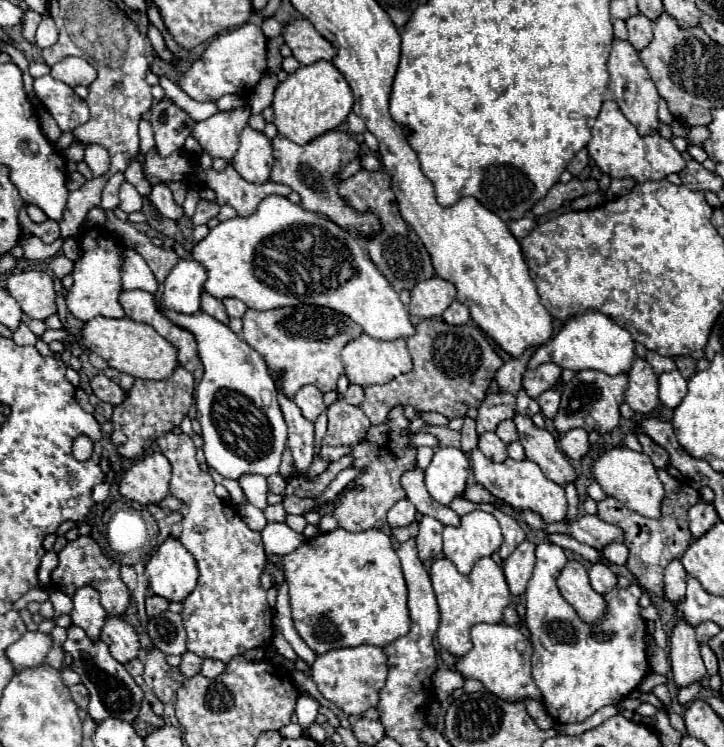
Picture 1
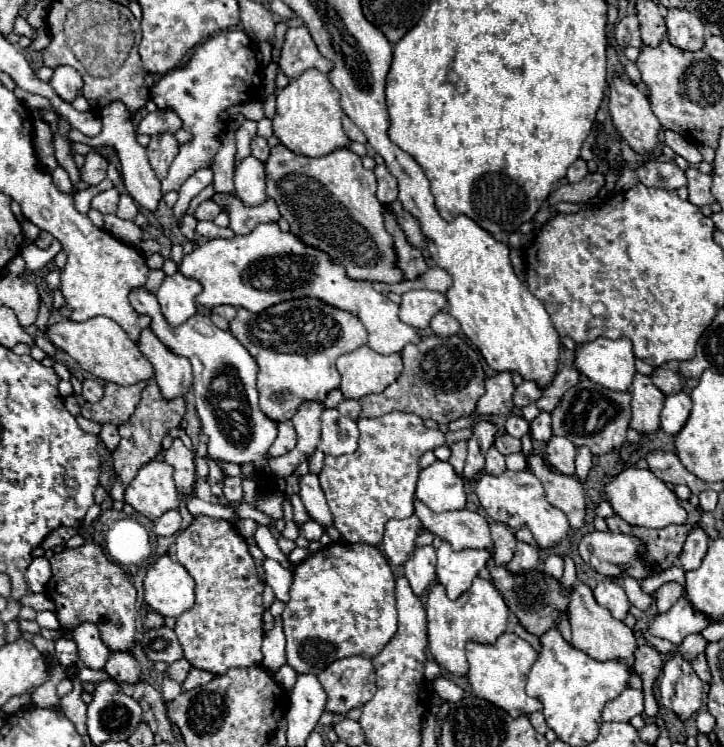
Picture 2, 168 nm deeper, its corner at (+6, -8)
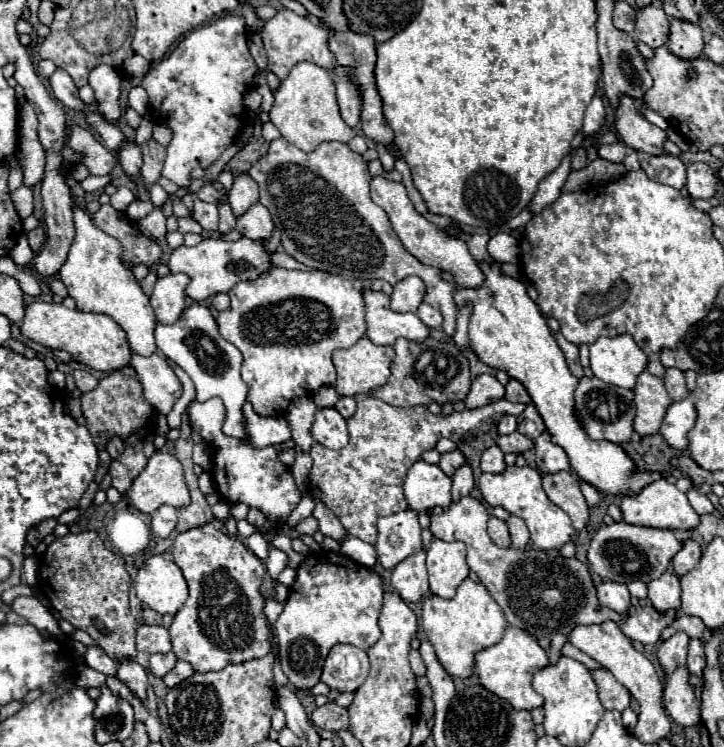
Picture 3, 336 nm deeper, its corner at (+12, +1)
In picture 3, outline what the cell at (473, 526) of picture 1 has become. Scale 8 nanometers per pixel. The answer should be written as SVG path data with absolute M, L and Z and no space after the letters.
M434 538L426 550L426 566L430 592L440 598L454 598L456 588L470 572L464 542L444 542Z

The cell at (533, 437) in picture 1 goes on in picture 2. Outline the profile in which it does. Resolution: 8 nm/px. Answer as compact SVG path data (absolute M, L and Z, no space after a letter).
M534 451L526 457L526 461L528 469L542 481L548 501L568 515L572 529L580 529L584 525L584 513L586 513L586 497L580 481L576 477L554 471Z

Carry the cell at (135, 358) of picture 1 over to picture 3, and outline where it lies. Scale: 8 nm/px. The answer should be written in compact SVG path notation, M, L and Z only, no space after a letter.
M42 300L30 302L26 306L20 332L24 338L30 338L46 348L66 350L74 360L100 372L120 370L130 362L132 356L124 330L110 316L86 314L80 310L64 308L62 304L54 304L54 302L42 302Z

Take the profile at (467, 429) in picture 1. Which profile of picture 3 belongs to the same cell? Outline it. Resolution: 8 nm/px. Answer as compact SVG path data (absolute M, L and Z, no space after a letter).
M454 450L454 452L442 454L438 466L444 470L444 474L452 476L452 474L462 466L462 464L464 464L464 456L462 456L462 452L460 452L460 450Z

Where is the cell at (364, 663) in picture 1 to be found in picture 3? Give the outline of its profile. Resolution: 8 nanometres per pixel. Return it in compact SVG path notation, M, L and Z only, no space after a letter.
M336 644L324 662L322 682L332 690L354 692L366 680L368 672L370 664L366 650L352 644Z

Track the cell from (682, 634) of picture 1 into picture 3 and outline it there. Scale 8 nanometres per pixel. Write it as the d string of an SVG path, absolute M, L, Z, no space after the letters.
M678 668L664 686L664 708L680 726L700 724L700 708L692 686L688 684L688 670Z

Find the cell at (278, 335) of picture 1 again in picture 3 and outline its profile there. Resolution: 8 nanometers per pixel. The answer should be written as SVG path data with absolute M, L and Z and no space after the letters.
M272 266L256 280L238 282L230 290L232 306L218 314L216 322L220 336L232 342L244 356L242 380L248 384L248 400L260 416L282 416L292 398L312 396L320 386L336 382L336 370L330 360L332 350L350 348L366 334L364 294L366 286L360 280L348 280L336 274L318 270L286 270Z

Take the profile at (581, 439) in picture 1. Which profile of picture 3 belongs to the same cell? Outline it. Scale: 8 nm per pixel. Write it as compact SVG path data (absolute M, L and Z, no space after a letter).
M548 432L540 434L540 438L536 438L534 452L536 452L536 466L540 472L556 474L562 470L570 470L570 462L568 462L566 452L560 446L550 442Z

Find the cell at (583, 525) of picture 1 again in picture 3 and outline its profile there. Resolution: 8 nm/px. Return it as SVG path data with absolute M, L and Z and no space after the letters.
M614 522L610 526L602 526L594 538L590 540L588 548L588 564L602 576L602 580L610 582L622 582L628 584L632 580L652 582L660 578L666 570L674 554L680 550L684 542L678 540L670 530L656 530L656 528L644 528L634 526L628 522Z

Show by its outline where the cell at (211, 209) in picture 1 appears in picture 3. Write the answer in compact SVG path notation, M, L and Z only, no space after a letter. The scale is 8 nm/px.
M206 182L200 190L198 190L198 198L204 202L218 202L220 192L214 188L214 182Z

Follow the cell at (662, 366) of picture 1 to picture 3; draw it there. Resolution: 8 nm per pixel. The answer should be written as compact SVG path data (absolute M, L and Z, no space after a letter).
M668 368L666 370L666 378L664 378L664 384L666 384L666 390L670 394L670 398L674 402L680 402L684 398L690 396L688 388L686 388L686 380L684 380L684 372L676 370L676 368Z

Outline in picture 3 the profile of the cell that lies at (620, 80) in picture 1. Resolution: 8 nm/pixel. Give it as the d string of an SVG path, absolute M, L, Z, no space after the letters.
M622 96L620 108L616 108L616 132L620 140L636 152L644 152L650 156L664 154L666 132L640 116L638 104L628 96Z

